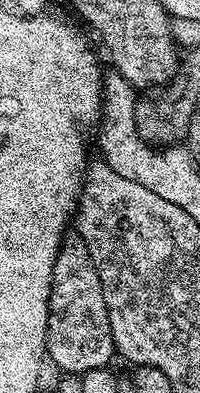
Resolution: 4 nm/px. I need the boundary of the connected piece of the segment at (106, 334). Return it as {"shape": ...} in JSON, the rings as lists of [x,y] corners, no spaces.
{"shape":[[[77,232],[67,233],[58,249],[50,293],[46,352],[49,361],[54,361],[66,376],[81,376],[98,368],[107,368],[116,358],[100,276],[96,276],[96,264],[92,264],[92,256],[88,256],[88,244],[84,244]]]}

